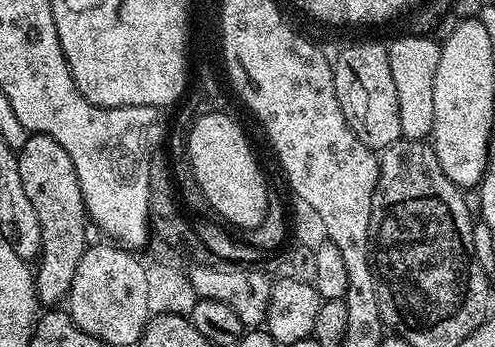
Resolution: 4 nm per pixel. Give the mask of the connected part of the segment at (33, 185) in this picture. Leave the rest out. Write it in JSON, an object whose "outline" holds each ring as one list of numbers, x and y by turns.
{"outline":[[30,134,27,142,17,151,17,157,25,195,36,208,42,229,42,251,36,259,34,284,38,288,39,303,50,308,69,295,72,276,76,276,80,256,84,256,86,251,86,205,80,192,80,180,76,176,72,156,68,156,68,152,64,152,64,148,56,144,56,140,52,140,47,134]]}

